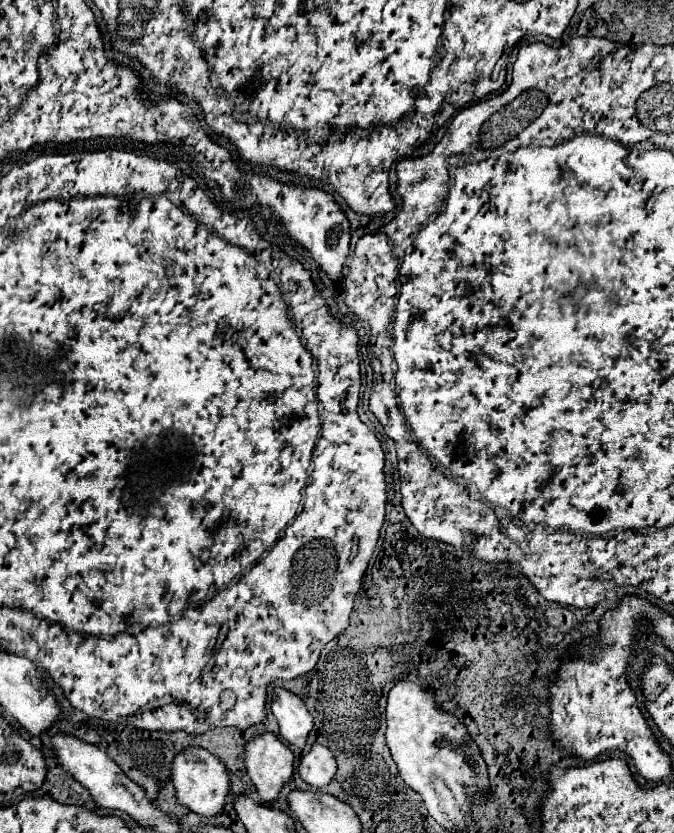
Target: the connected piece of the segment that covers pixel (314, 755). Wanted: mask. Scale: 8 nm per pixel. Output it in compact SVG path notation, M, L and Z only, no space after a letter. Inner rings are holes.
M317 742L311 744L311 750L305 752L299 762L299 776L315 788L329 784L331 778L335 776L335 770L337 770L337 764L331 750Z

